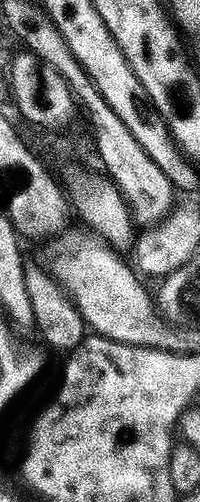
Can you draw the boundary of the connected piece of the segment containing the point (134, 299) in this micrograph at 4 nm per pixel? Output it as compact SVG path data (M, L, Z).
M65 232L59 238L60 243L52 259L52 264L50 264L50 270L56 282L73 298L85 324L95 334L110 337L111 340L137 344L140 347L169 350L172 345L170 329L163 319L158 317L141 276L128 263L127 266L119 258L121 257L119 252L99 236L85 233L86 235L78 237L70 232Z

